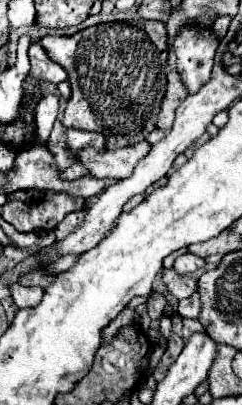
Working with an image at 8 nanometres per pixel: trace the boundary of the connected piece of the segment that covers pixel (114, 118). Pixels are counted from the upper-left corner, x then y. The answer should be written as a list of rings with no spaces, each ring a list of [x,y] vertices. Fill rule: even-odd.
[[[144,19],[94,25],[72,37],[46,35],[40,45],[66,69],[72,85],[64,127],[106,135],[106,149],[134,145],[154,131],[158,107],[166,93],[166,41],[166,25]]]

